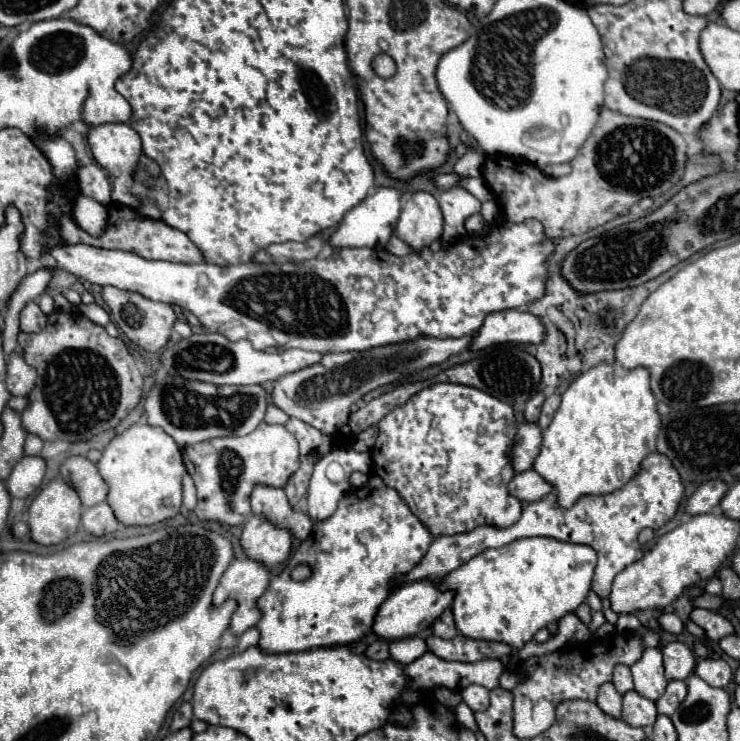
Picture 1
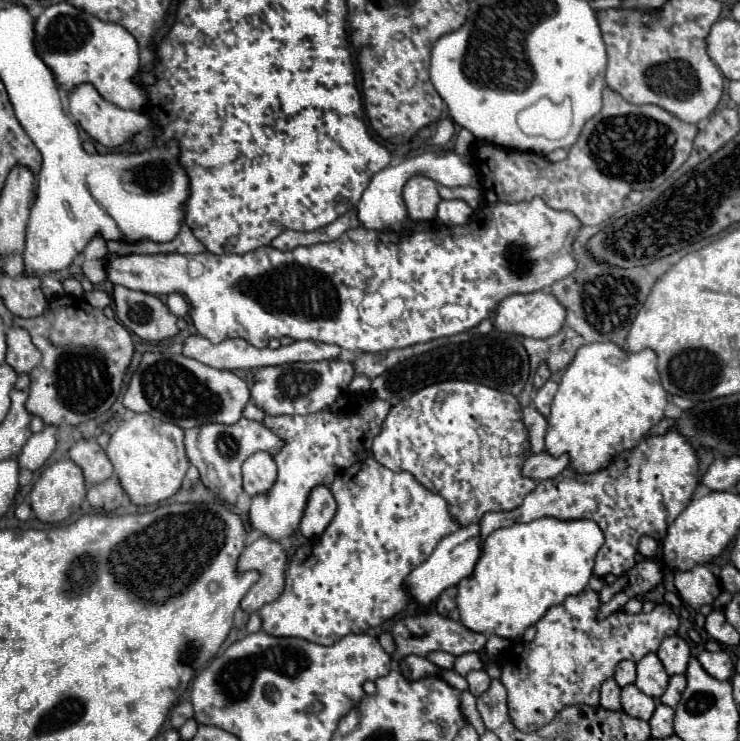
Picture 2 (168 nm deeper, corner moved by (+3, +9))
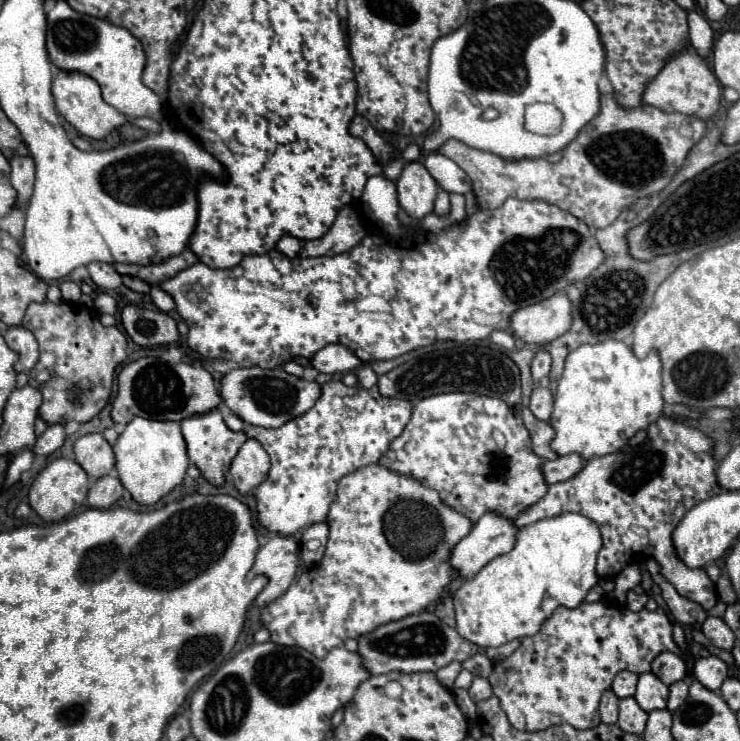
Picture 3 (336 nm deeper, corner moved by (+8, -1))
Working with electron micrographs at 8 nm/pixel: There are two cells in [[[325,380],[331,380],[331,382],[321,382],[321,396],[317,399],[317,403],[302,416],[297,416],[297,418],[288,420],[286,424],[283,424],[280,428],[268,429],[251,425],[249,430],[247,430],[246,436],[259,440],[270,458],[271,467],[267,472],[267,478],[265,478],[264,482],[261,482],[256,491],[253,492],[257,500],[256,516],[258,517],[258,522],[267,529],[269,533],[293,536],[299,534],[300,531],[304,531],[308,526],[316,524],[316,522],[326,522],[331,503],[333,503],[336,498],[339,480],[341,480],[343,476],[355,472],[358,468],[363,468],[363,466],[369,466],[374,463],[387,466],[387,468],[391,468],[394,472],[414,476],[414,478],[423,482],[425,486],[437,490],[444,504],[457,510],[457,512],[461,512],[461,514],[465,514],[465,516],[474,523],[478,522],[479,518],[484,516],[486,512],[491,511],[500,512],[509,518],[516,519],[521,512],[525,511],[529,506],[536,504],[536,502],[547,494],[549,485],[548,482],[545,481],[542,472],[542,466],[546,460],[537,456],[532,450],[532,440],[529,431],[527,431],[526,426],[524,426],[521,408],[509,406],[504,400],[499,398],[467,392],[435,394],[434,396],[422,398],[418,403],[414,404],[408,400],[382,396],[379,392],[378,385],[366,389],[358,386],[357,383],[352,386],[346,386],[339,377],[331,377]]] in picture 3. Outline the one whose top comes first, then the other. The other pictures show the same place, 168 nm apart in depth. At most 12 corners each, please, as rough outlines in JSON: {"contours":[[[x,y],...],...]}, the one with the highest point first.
{"contours":[[[321,382],[280,428],[258,522],[293,536],[326,522],[339,480],[378,463],[415,404],[378,385]],[[420,399],[378,463],[475,523],[549,489],[521,408]]]}

